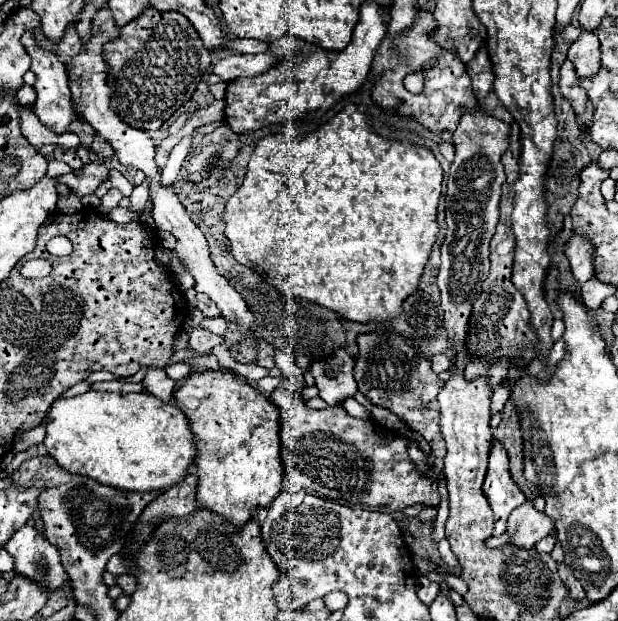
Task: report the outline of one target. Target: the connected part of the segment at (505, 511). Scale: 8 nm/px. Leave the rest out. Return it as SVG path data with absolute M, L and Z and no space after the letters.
M495 441L491 445L489 453L489 471L483 483L485 497L495 513L495 529L493 535L499 537L507 531L507 519L513 509L523 505L527 501L521 487L513 481L509 473L509 455L501 441Z

